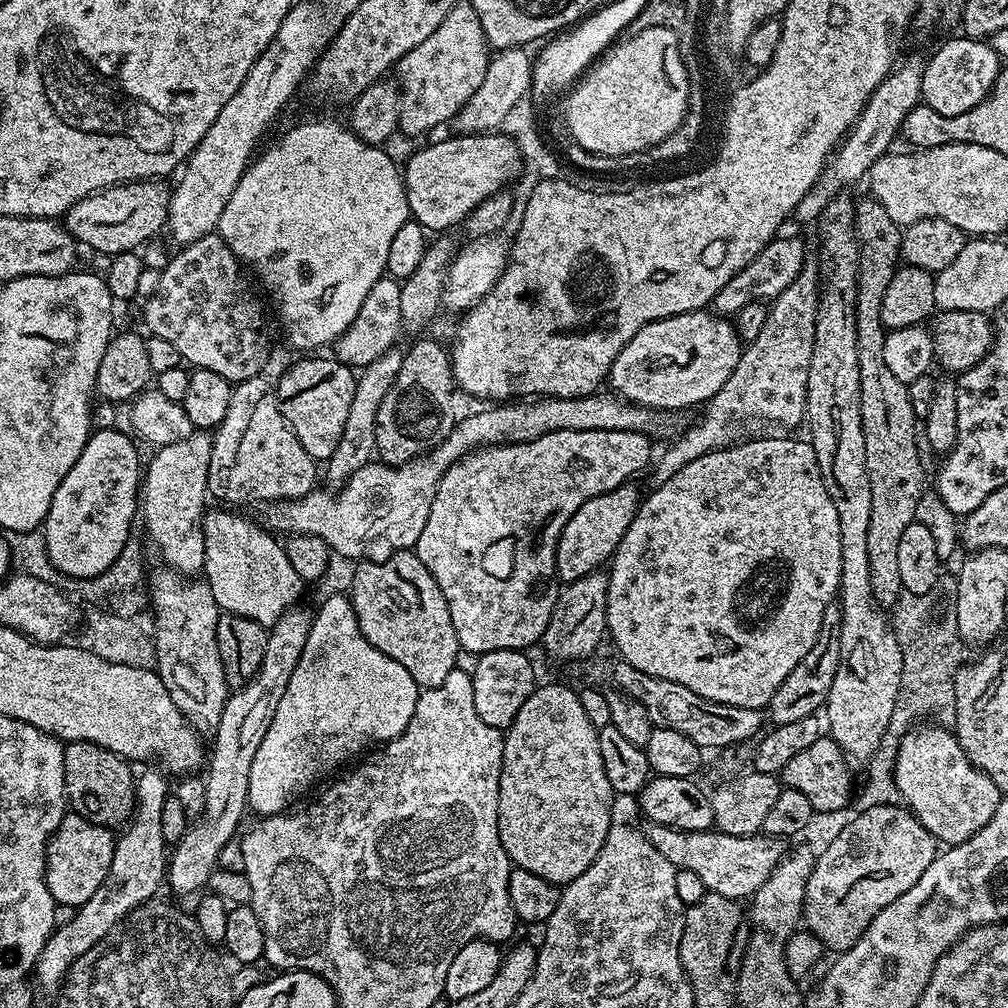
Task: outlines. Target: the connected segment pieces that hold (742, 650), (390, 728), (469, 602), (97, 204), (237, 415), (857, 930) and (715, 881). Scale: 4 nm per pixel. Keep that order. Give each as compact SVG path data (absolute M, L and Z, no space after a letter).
M784 436L747 440L694 458L694 462L682 466L670 482L652 488L649 496L647 493L641 499L634 522L630 522L630 530L626 530L622 542L618 542L618 550L612 555L607 569L607 635L610 644L612 640L613 646L620 651L617 652L619 659L634 666L634 670L642 670L642 674L678 682L678 686L686 686L686 690L694 690L694 694L719 704L763 709L772 700L778 686L786 682L786 674L810 654L810 646L814 646L822 626L822 614L826 614L826 606L837 599L842 574L842 538L838 538L838 510L834 510L811 443L807 439L787 440Z
M347 595L326 597L320 609L315 609L306 650L302 650L302 658L298 658L298 666L290 674L286 694L282 694L278 710L274 710L274 722L270 722L270 730L266 730L266 738L262 738L258 754L254 754L254 766L250 766L249 809L256 811L260 818L276 816L291 805L288 803L292 796L302 795L315 780L331 777L336 774L331 772L338 771L347 760L355 761L373 746L383 746L398 738L410 726L410 718L414 718L417 695L418 686L406 666L370 646L358 626L351 599Z
M558 430L554 434L542 434L542 438L534 438L521 444L493 444L491 448L478 448L468 452L446 472L438 482L438 490L434 494L434 502L430 506L430 518L426 518L426 526L422 526L422 534L415 546L415 554L430 570L434 582L438 582L446 604L450 606L450 622L454 622L454 630L458 634L461 649L473 648L476 654L506 650L507 648L531 649L531 644L539 645L544 639L544 631L556 609L560 597L561 585L556 578L556 547L558 538L570 522L574 510L582 506L582 502L590 502L590 498L598 498L598 494L606 494L618 486L629 483L640 471L653 463L654 451L649 437L642 432L630 430Z
M163 179L132 180L129 184L116 184L102 192L82 198L65 212L62 223L68 233L81 245L105 252L111 258L120 252L137 251L156 231L168 223L168 207L172 188Z
M263 375L255 376L249 380L241 380L233 387L232 397L230 398L230 410L226 410L226 418L222 418L220 427L215 429L212 438L212 449L210 450L210 470L208 471L208 494L209 497L215 498L217 496L220 500L225 500L225 505L240 506L236 504L260 504L263 500L267 502L279 502L281 500L297 500L302 498L306 493L313 491L317 487L316 476L318 480L318 464L313 460L310 454L306 454L302 442L298 442L298 438L294 434L294 430L290 430L290 426L286 422L286 418L282 418L282 410L276 401L276 389L273 381L270 379L264 380Z
M894 802L877 805L854 816L824 849L819 849L810 882L806 884L803 923L807 931L813 932L832 954L842 953L854 946L872 919L886 910L894 898L902 898L902 894L906 894L906 890L910 890L910 886L926 874L926 866L930 866L938 855L938 841L922 826L920 819L903 805Z
M653 823L647 827L646 834L650 842L654 842L654 850L658 850L658 854L664 855L678 870L698 874L708 892L722 894L731 900L751 898L766 882L766 878L770 878L782 859L781 841L775 836L735 836L715 830L687 832Z

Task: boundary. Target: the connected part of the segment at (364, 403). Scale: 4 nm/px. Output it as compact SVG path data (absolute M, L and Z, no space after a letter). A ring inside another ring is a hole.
M397 346L386 350L374 362L370 362L366 367L359 369L356 385L354 386L354 399L350 402L350 411L346 417L346 426L342 430L342 438L338 441L338 447L334 449L334 454L326 462L322 476L333 484L333 489L339 488L350 479L362 466L373 463L376 451L376 427L378 426L378 409L382 406L382 398L390 394L390 386L394 386L394 378L398 378L398 370L402 370L402 358L405 349Z

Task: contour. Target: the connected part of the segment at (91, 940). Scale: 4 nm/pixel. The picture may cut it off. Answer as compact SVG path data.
M148 766L144 773L136 776L136 810L134 817L123 829L124 834L117 837L114 858L111 859L110 870L107 872L107 878L102 886L91 895L84 903L79 905L76 914L66 923L64 921L53 931L51 938L47 940L43 947L42 954L36 960L34 969L34 978L36 976L39 986L46 992L57 993L63 987L67 979L68 971L72 968L74 961L90 949L97 947L119 923L120 925L131 915L132 911L142 904L146 904L153 899L159 892L158 888L166 880L168 845L162 833L162 806L170 798L170 784L168 788L169 777L163 771Z

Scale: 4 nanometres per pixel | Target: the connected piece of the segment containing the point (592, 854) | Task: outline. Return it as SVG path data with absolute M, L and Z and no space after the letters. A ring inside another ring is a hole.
M564 684L537 687L526 698L522 710L518 710L518 718L504 732L498 830L509 860L517 868L546 878L546 882L557 886L568 884L598 858L598 850L602 850L602 842L606 842L606 834L614 823L612 799L610 778L606 778L606 766L602 766L600 733L586 718L579 691Z

